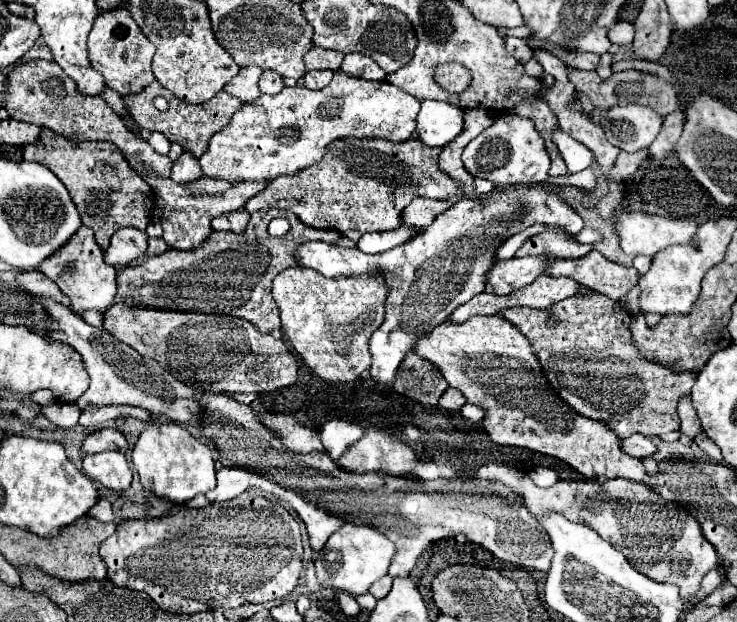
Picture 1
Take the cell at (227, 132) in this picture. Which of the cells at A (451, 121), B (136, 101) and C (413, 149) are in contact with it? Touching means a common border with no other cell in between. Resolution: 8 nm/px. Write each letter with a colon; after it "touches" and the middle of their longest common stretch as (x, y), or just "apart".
A: touches (416, 116)
B: touches (219, 130)
C: touches (331, 144)

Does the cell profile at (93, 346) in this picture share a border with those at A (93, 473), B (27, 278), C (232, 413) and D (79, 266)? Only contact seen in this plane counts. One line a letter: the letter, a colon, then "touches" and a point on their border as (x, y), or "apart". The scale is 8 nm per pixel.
A: apart
B: touches (54, 300)
C: touches (201, 408)
D: touches (73, 310)

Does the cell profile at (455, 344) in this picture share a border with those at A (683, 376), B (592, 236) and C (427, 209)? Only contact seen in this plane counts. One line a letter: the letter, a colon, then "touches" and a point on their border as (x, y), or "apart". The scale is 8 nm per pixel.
A: touches (554, 386)
B: apart
C: apart

